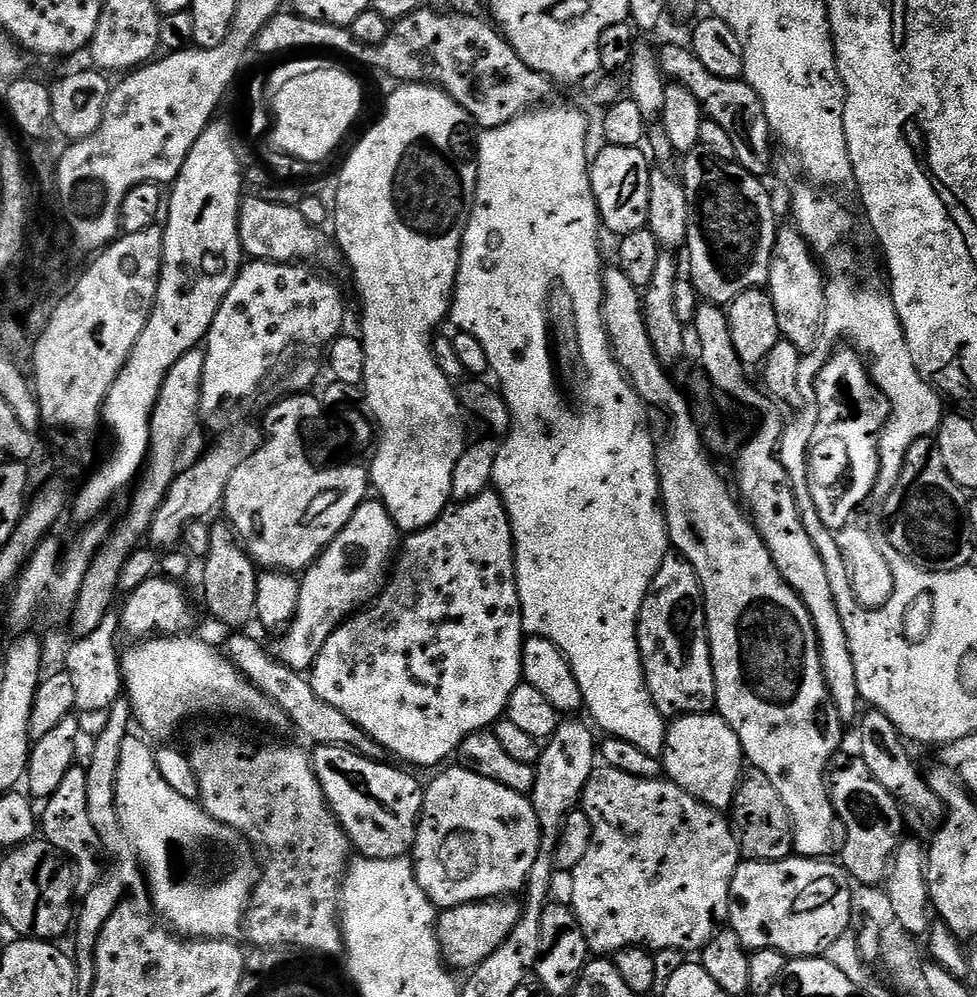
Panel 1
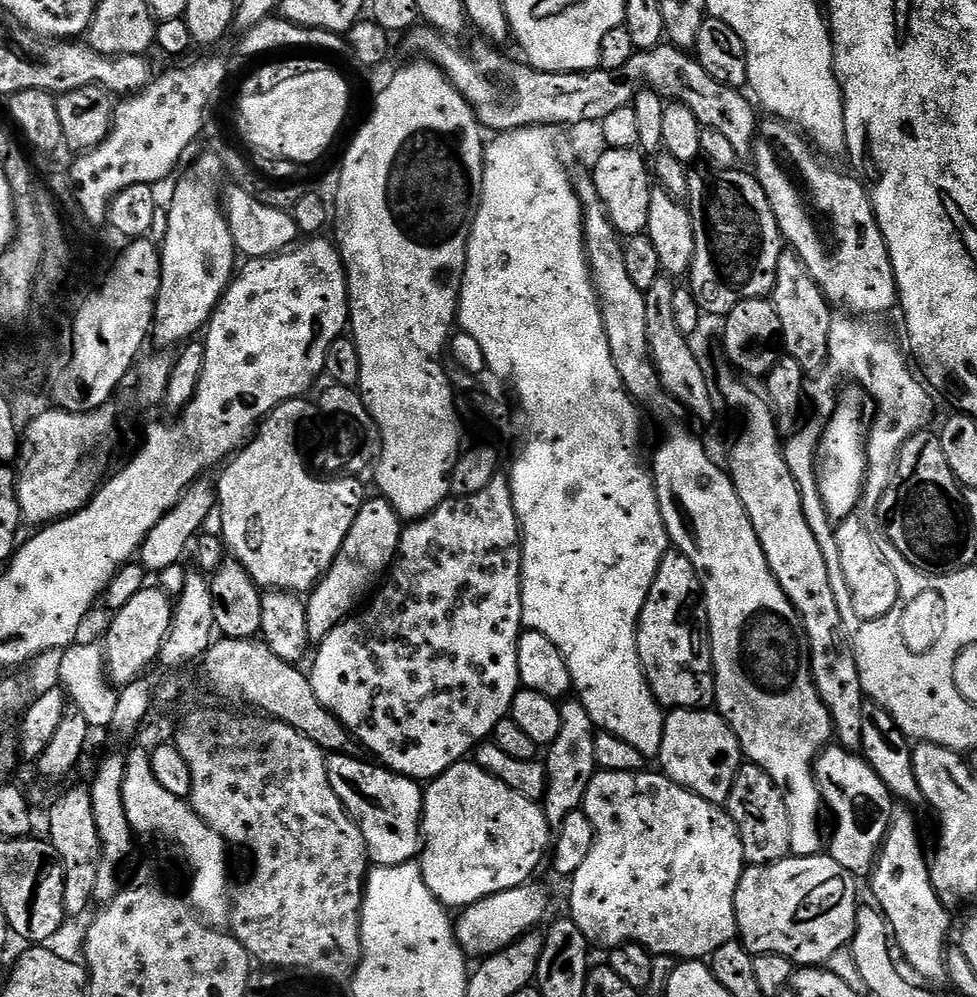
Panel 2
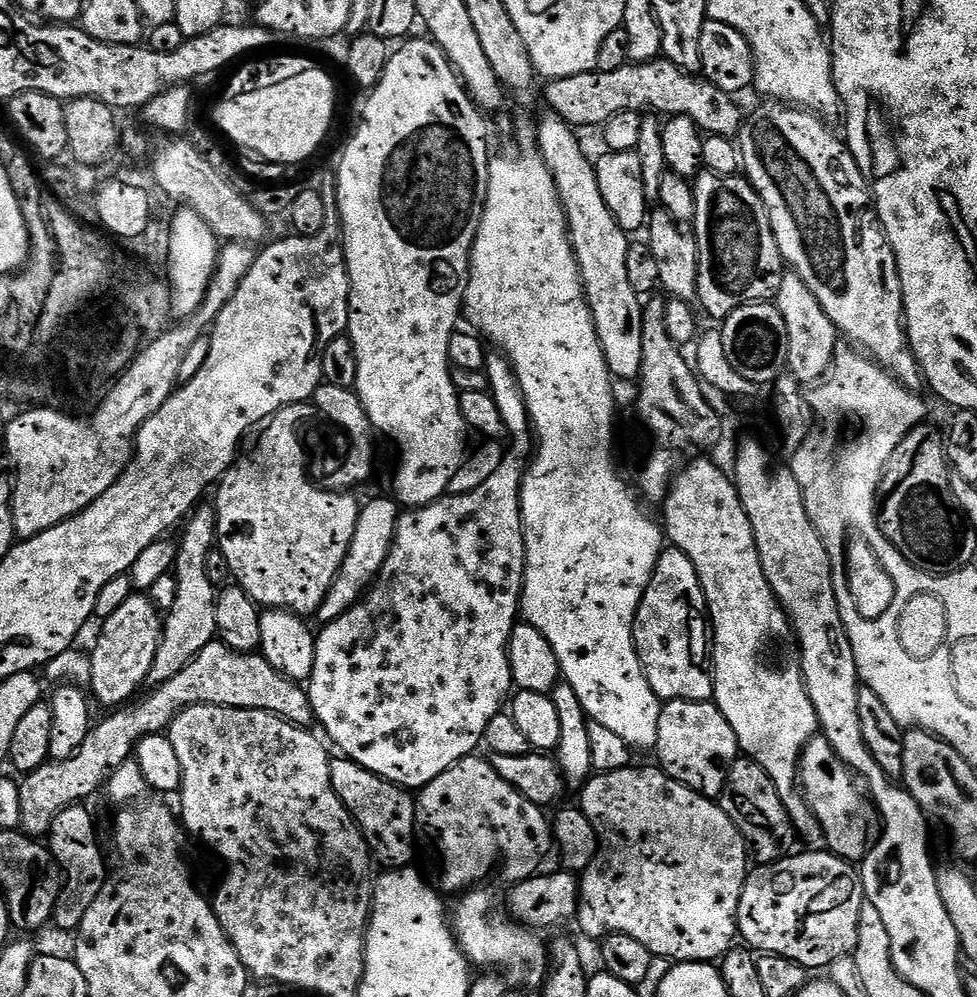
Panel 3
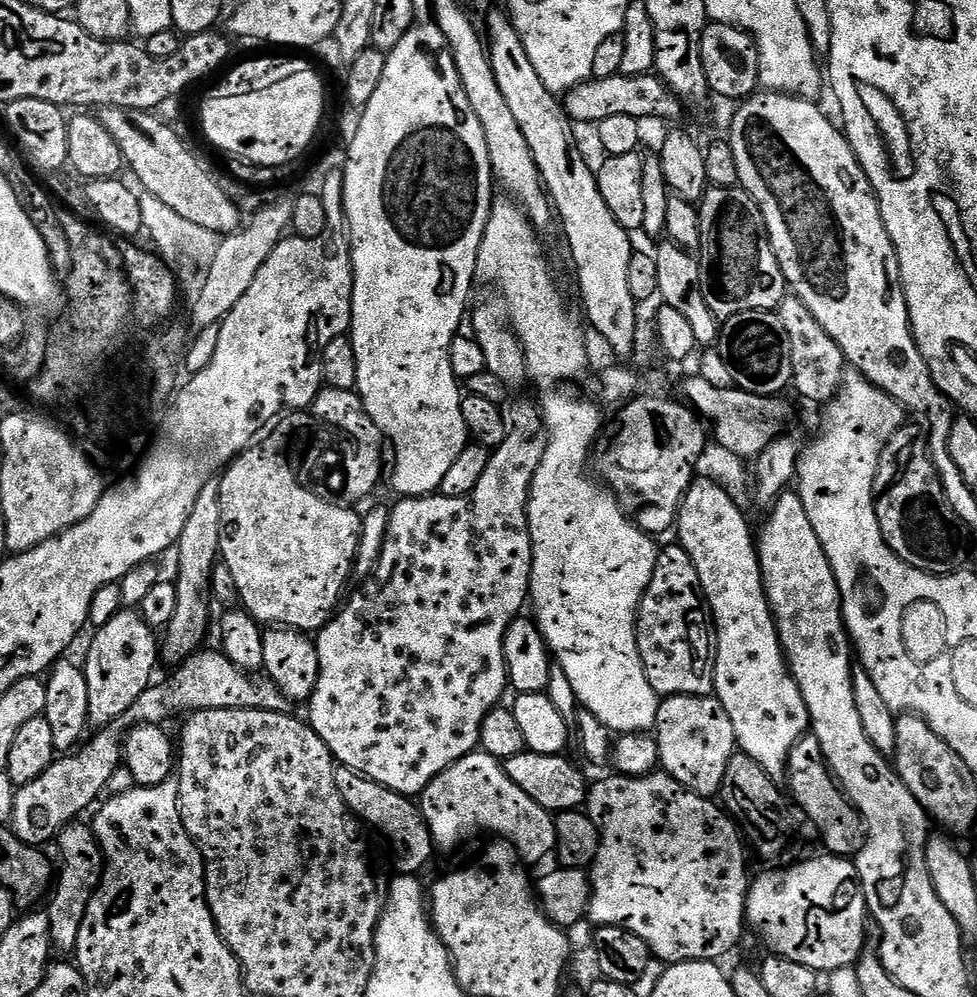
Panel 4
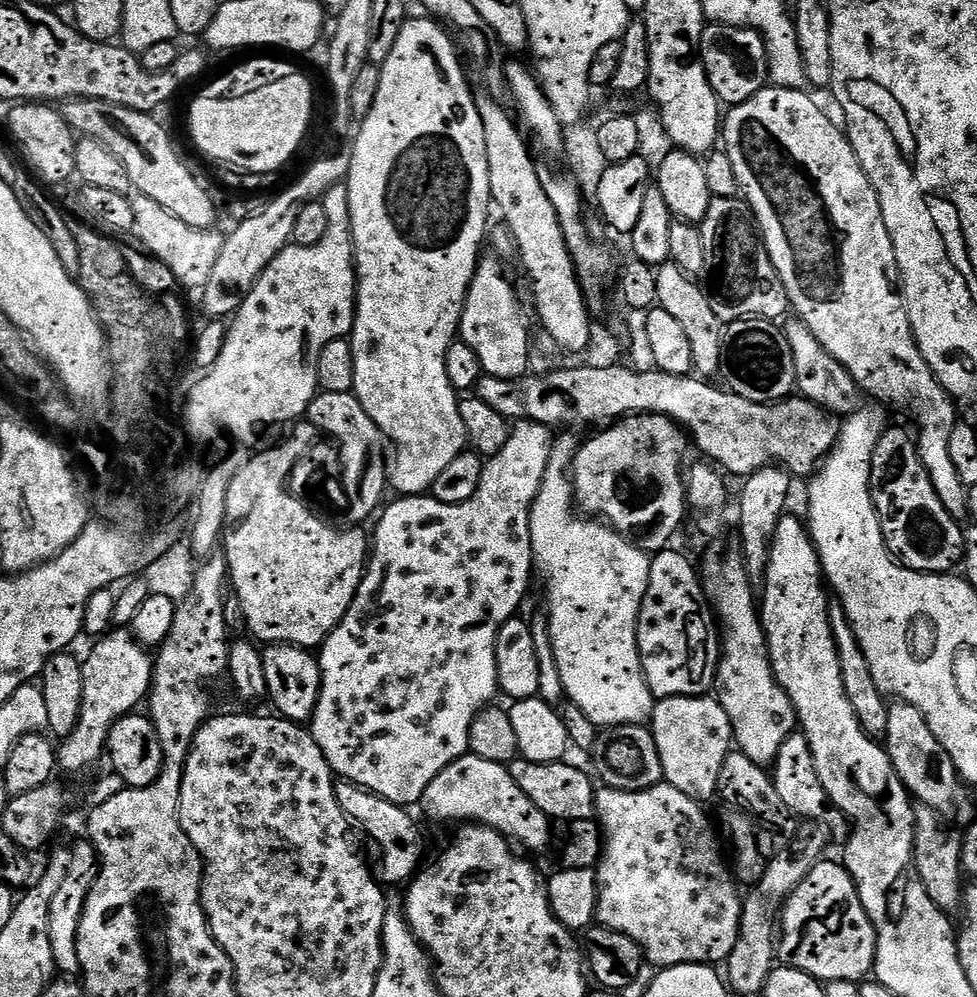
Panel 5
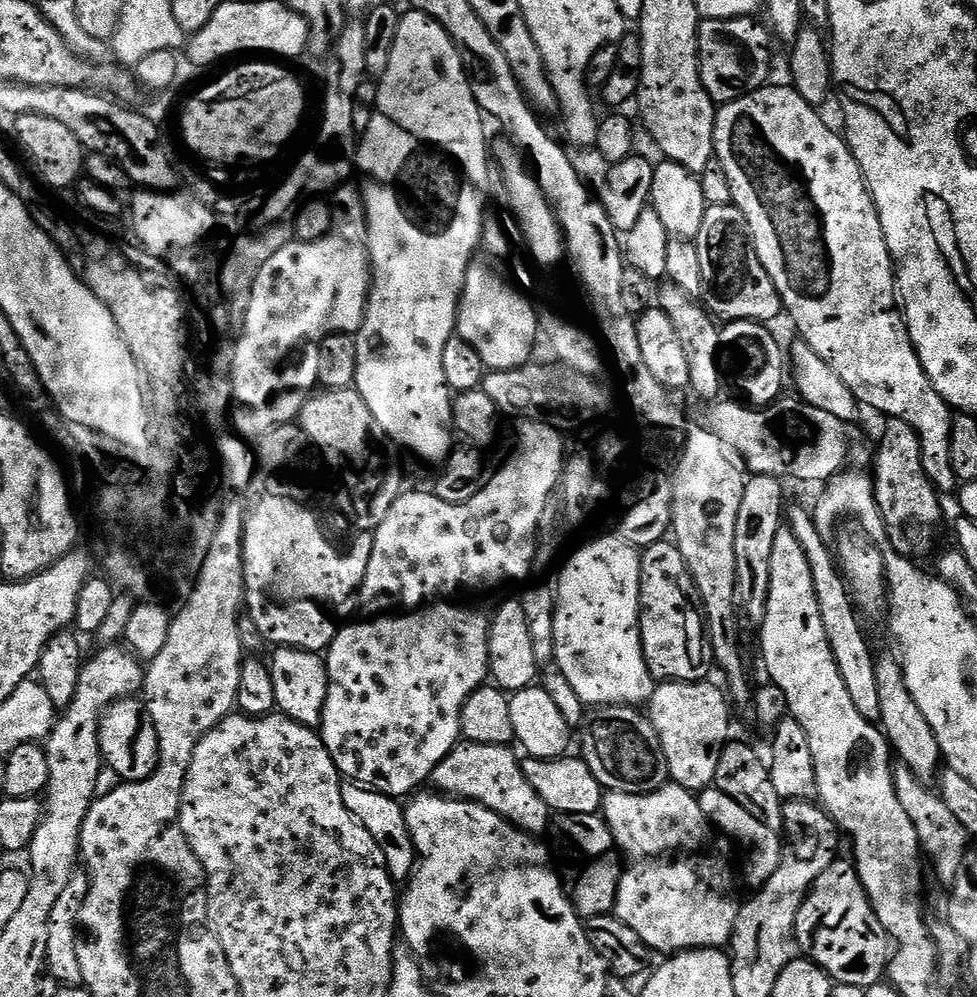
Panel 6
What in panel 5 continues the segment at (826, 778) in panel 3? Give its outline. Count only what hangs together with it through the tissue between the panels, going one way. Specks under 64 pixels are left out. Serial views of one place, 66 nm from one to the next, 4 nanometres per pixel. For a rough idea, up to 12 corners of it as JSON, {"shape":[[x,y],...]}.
{"shape":[[803,731],[782,742],[770,768],[788,811],[847,841]]}

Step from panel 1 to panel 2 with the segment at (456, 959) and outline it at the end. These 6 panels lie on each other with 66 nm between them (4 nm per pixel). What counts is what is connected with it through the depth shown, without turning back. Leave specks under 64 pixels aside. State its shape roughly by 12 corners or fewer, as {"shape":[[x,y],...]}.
{"shape":[[529,882],[455,917],[465,957],[487,958],[537,927],[548,892]]}

